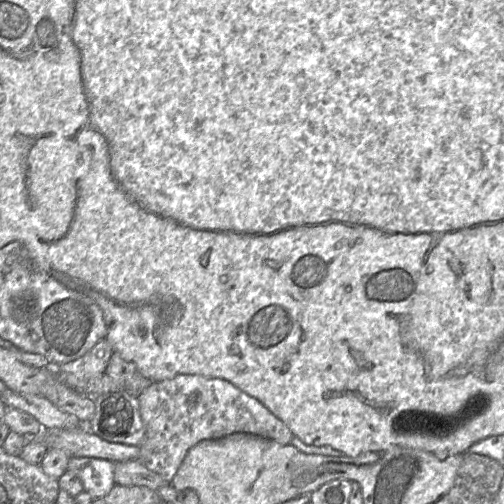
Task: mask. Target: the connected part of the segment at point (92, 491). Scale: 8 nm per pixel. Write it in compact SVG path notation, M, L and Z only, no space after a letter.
M71 457L67 470L74 472L81 479L84 490L96 500L108 495L116 485L115 464L101 458Z

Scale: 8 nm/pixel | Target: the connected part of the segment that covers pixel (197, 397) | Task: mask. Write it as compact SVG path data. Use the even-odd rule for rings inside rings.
M178 375L152 382L138 396L138 402L146 429L139 459L168 483L172 482L190 449L201 441L249 433L290 445L294 437L291 430L259 400L219 378Z

